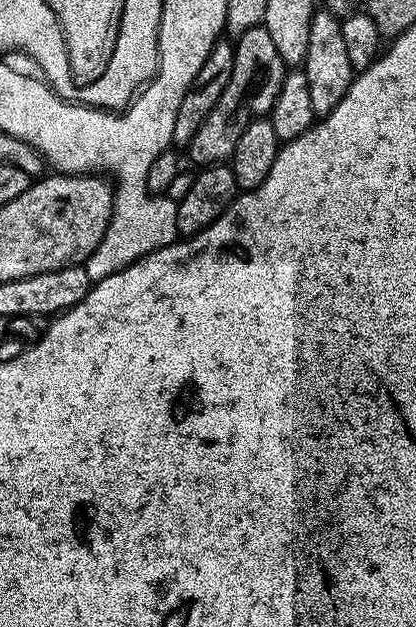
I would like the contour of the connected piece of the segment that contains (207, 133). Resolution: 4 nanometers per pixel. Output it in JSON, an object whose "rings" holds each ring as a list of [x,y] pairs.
{"rings":[[[263,25],[252,27],[242,33],[240,38],[235,40],[234,50],[236,56],[234,73],[230,73],[230,85],[226,85],[226,93],[218,97],[218,105],[210,109],[206,121],[202,121],[198,133],[194,133],[186,148],[186,154],[194,162],[200,163],[201,168],[231,160],[234,145],[238,145],[238,137],[242,137],[249,123],[271,112],[286,74],[286,65],[282,57],[278,57],[278,49],[274,49],[274,41],[270,33],[266,33]]]}

